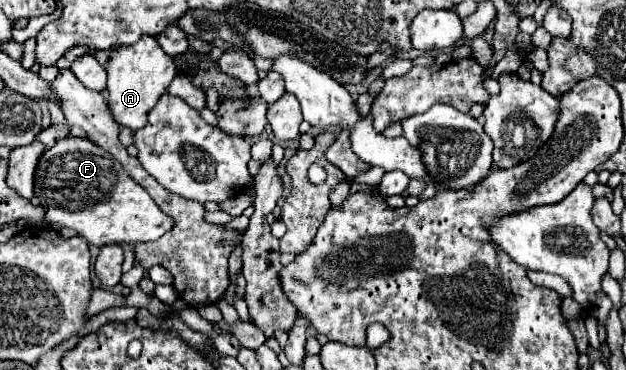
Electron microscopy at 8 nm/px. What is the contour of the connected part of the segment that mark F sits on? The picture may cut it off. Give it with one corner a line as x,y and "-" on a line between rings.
64,137
58,139
54,147
46,149
38,161
34,195
42,199
48,223
72,227
96,247
156,241
174,225
150,195
128,177
122,165
90,139

